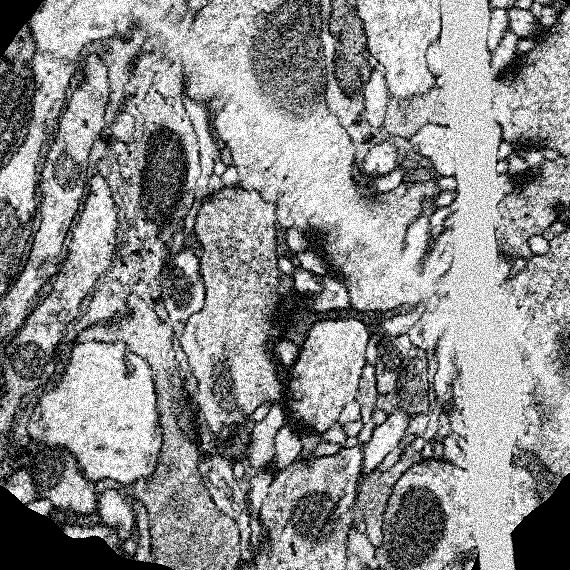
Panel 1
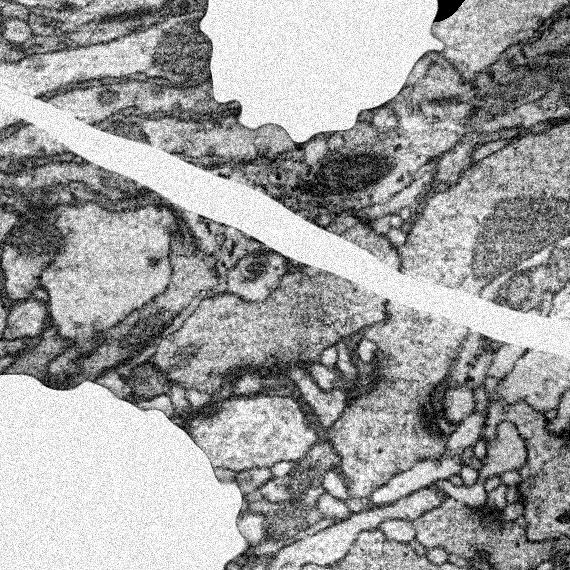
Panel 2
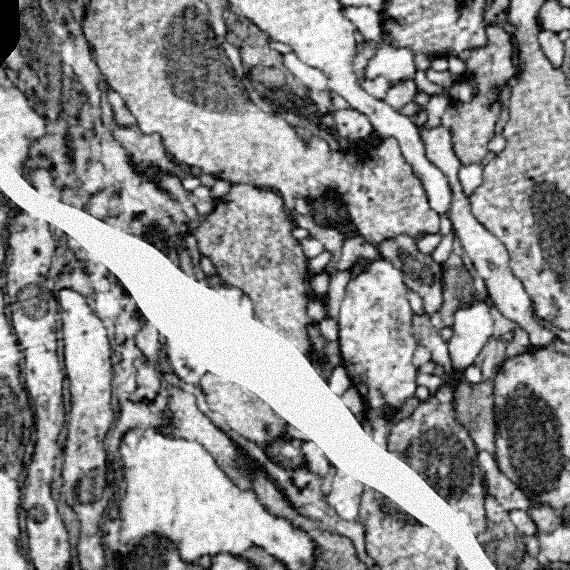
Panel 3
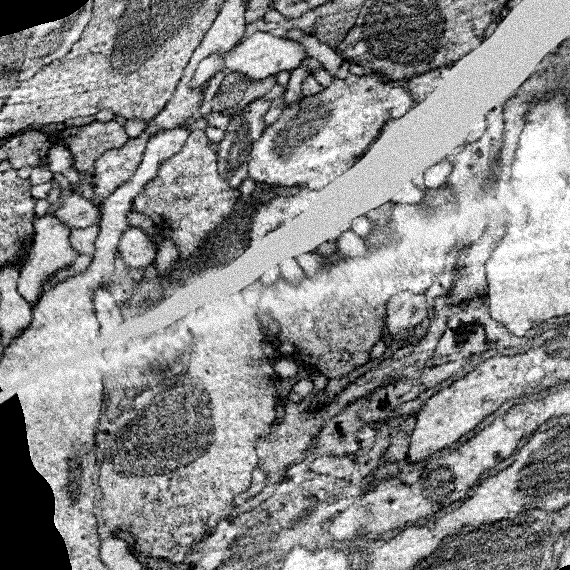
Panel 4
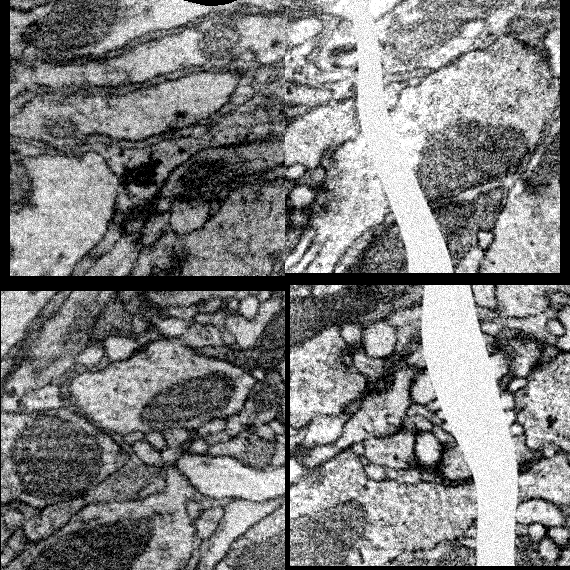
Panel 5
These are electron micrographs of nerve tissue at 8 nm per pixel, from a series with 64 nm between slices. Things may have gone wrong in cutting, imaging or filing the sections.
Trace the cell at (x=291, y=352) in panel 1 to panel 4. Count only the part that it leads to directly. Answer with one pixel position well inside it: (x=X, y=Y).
(x=360, y=226)

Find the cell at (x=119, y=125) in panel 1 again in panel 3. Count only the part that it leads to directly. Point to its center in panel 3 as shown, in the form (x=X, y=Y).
(x=99, y=205)

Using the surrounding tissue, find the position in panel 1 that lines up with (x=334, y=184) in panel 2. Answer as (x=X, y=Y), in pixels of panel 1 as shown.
(x=164, y=206)

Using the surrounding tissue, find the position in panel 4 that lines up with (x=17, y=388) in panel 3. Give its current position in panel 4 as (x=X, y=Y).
(x=516, y=461)

